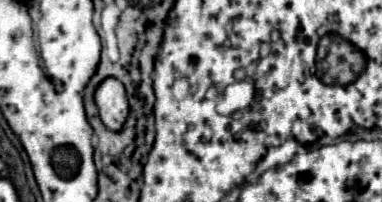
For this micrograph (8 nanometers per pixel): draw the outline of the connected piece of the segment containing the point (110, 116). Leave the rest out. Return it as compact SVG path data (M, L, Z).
M106 77L96 87L94 101L100 111L102 123L108 129L118 131L128 117L128 101L126 101L126 91L122 89L122 83L116 77Z

